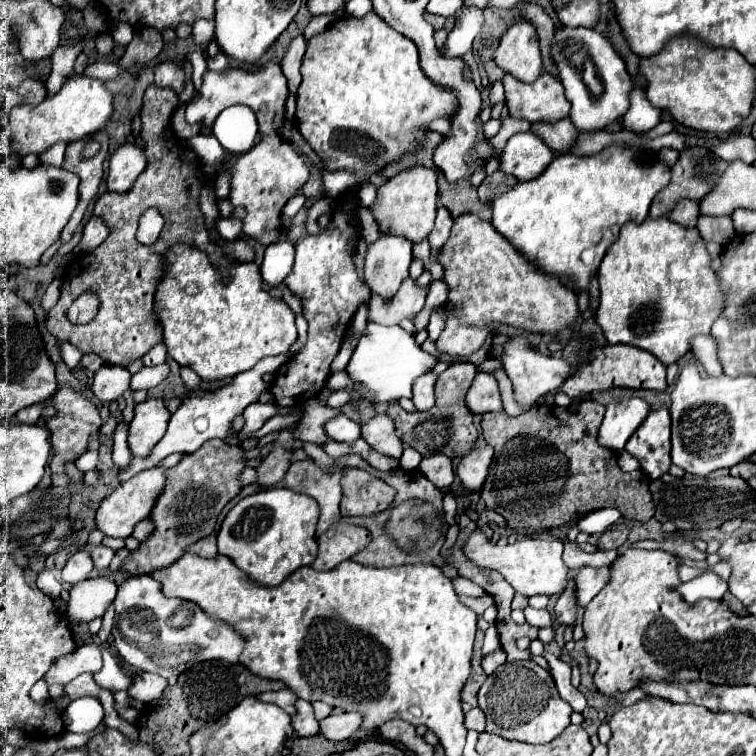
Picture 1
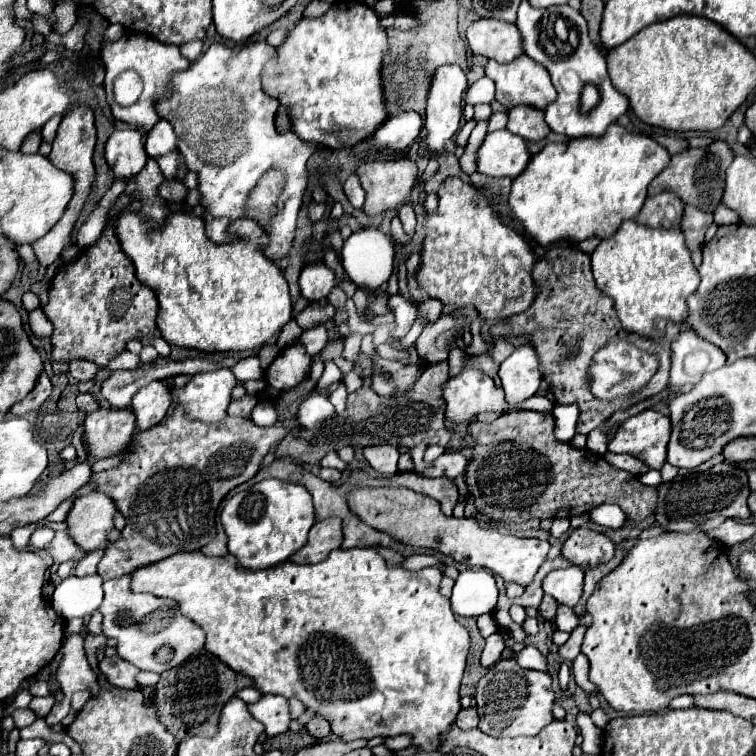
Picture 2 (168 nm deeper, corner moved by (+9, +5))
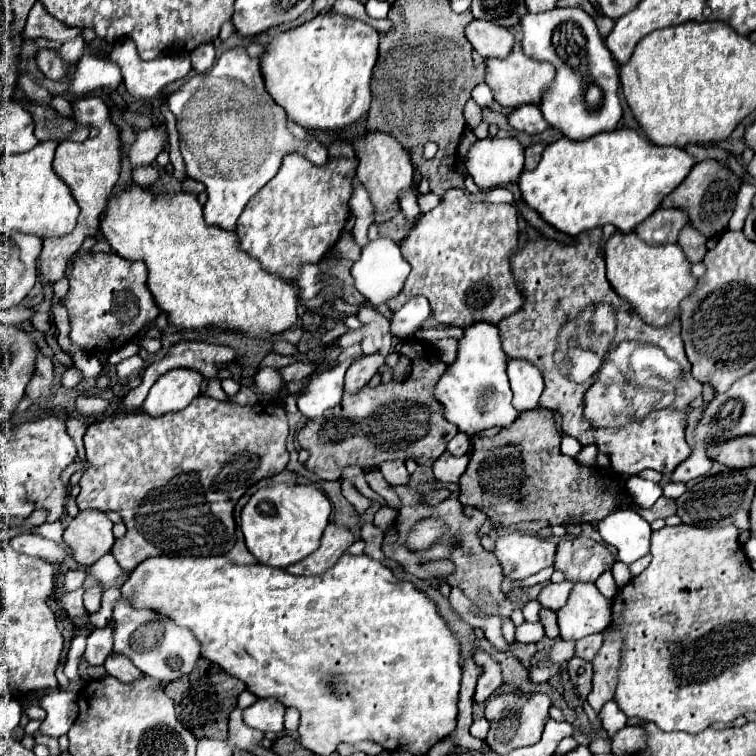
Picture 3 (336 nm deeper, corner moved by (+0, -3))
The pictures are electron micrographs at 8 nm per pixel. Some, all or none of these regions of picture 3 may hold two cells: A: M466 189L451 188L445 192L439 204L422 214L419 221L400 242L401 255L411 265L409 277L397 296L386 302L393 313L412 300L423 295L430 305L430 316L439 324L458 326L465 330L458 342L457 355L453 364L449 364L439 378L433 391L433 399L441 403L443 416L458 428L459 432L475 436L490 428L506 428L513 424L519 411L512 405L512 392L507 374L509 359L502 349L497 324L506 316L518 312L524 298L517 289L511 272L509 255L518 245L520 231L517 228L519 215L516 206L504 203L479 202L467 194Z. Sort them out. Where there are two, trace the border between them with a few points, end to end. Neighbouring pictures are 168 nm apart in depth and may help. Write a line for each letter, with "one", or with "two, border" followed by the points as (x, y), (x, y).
A: two, border (496, 325), (489, 321), (477, 321), (463, 328)

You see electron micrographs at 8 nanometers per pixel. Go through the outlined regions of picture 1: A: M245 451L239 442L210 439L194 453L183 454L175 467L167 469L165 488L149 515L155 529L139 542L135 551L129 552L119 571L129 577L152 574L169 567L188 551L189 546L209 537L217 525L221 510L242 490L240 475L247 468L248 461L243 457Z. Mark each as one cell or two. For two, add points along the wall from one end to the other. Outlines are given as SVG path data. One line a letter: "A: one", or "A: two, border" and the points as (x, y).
A: one

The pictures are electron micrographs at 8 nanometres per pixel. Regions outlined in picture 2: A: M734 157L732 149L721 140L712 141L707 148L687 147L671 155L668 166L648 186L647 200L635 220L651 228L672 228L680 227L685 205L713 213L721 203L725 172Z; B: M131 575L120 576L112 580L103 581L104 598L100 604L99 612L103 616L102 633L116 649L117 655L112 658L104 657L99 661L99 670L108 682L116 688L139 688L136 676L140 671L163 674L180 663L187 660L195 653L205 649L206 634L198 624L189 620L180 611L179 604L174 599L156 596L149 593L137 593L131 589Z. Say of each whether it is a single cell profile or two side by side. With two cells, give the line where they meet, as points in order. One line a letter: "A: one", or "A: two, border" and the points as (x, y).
A: two, border (647, 197), (656, 195), (660, 191), (668, 190), (675, 193), (684, 205)
B: two, border (116, 655), (126, 659), (141, 670)

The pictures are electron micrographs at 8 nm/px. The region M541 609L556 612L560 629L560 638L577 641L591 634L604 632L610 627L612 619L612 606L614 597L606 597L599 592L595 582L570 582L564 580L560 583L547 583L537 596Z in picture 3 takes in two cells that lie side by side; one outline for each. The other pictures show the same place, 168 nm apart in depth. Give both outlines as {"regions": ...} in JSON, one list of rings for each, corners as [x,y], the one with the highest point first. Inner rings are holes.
{"regions":[[[[564,580],[560,583],[547,583],[543,587],[539,595],[537,596],[537,602],[541,606],[541,609],[551,610],[556,612],[565,606],[567,599],[569,599],[569,593],[573,589],[574,582]]],[[[576,582],[569,599],[556,613],[560,638],[577,641],[610,627],[614,597],[599,592],[595,582]]]]}

